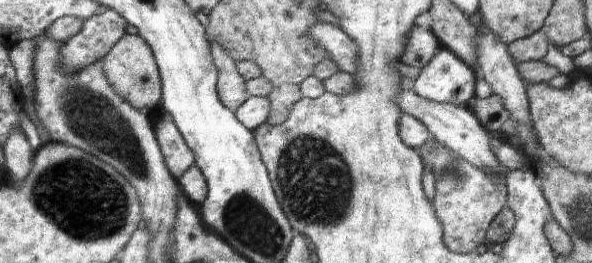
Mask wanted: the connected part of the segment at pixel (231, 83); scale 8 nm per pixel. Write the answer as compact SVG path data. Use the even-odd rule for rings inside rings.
M209 42L213 61L219 71L217 92L221 101L231 110L236 111L249 98L244 78L238 73L235 61L227 51L216 42Z

